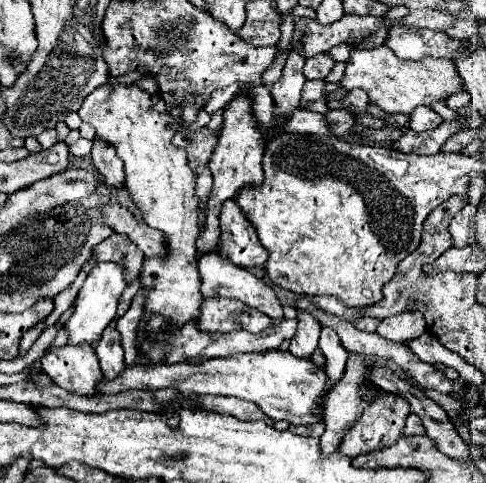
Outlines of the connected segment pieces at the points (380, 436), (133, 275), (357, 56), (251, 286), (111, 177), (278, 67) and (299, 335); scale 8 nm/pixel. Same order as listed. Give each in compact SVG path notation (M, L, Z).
M383 393L379 395L379 399L375 399L369 407L365 407L365 411L361 413L361 419L345 433L345 437L339 443L339 453L347 455L347 457L357 457L363 453L371 453L383 447L389 447L391 443L395 443L403 433L403 423L409 415L409 403L403 401L401 397L393 395L393 393Z
M119 233L109 235L105 241L101 241L93 253L91 253L93 261L113 261L113 263L123 263L123 273L125 273L125 281L131 285L137 277L139 277L139 267L141 267L141 253L139 249L125 237Z
M387 47L375 49L351 49L349 59L345 61L345 73L339 81L339 87L347 93L351 89L363 89L371 103L375 103L385 113L411 113L417 105L431 107L435 101L445 99L457 93L463 85L455 63L451 59L423 57L419 61L403 61Z
M205 255L205 257L199 259L199 271L203 275L203 297L229 297L229 299L239 299L247 307L255 307L257 311L265 313L273 321L283 319L283 307L281 307L279 299L275 297L273 289L267 287L261 279L257 279L247 269L241 269L241 267L233 265L229 259L225 259L221 255Z
M97 139L93 141L91 157L99 173L105 177L105 185L111 189L121 189L125 173L123 173L123 161L115 155L115 149Z
M283 51L277 55L277 61L273 63L273 67L269 67L263 75L261 75L261 83L265 85L265 87L269 87L269 85L273 85L279 77L281 77L281 71L283 71L283 67L285 67L285 61L287 61L287 55L283 55Z
M297 311L297 319L299 319L299 331L295 333L295 339L291 339L289 353L299 359L309 359L317 349L321 327L319 323L315 323L315 319L303 315L303 311Z

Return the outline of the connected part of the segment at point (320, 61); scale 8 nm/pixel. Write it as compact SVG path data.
M319 53L305 61L303 75L305 75L305 79L325 79L331 73L333 65L335 65L335 61L327 53Z

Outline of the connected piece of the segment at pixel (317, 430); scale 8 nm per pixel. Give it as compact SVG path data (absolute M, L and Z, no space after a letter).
M319 421L319 423L309 425L309 427L295 427L295 425L291 425L289 431L291 433L301 433L301 435L311 435L311 437L321 437L323 431L325 431L325 423Z

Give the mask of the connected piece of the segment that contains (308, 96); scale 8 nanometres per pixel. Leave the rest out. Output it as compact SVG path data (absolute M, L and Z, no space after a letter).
M307 81L303 85L303 101L301 105L309 105L309 101L317 101L325 97L325 81Z

